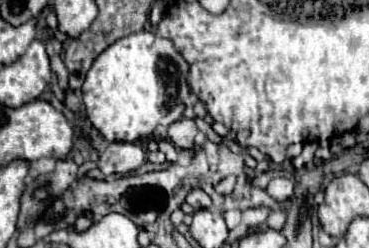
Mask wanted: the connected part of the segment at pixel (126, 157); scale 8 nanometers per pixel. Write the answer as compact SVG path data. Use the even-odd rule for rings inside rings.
M110 143L104 153L100 153L98 169L104 175L126 175L130 171L136 171L146 159L146 153L136 143Z

